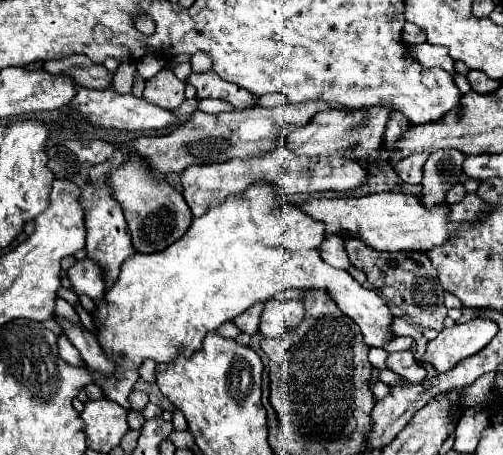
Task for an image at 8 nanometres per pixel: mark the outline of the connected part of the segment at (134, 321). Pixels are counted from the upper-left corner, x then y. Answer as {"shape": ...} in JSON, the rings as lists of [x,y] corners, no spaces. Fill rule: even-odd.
{"shape":[[[258,181],[244,193],[228,197],[218,207],[208,209],[202,217],[196,217],[184,237],[172,243],[172,247],[166,247],[156,255],[132,255],[132,259],[124,261],[116,285],[104,295],[104,303],[98,303],[98,311],[94,315],[100,331],[100,345],[104,345],[104,353],[116,363],[116,375],[112,377],[94,373],[96,385],[104,389],[110,401],[130,409],[128,395],[138,381],[138,365],[144,359],[168,363],[180,351],[186,355],[196,353],[202,349],[202,339],[208,331],[236,319],[256,301],[268,301],[278,291],[292,287],[326,291],[338,309],[362,329],[364,343],[368,343],[368,347],[384,347],[384,343],[394,335],[390,331],[392,311],[374,289],[366,289],[348,271],[336,269],[320,257],[320,245],[324,239],[324,223],[308,217],[296,205],[284,205],[272,183]]]}

